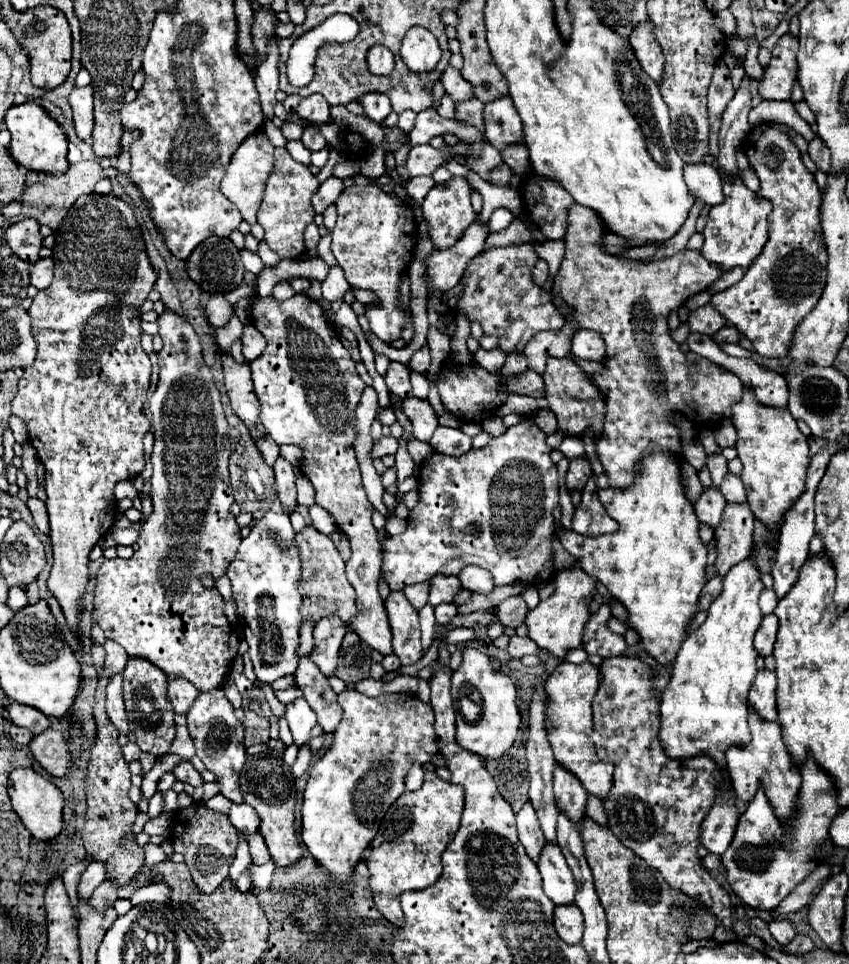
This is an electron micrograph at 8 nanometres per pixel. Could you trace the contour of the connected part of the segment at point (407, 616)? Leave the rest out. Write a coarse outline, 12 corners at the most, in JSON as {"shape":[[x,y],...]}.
{"shape":[[402,591],[384,605],[402,665],[424,655],[418,611]]}

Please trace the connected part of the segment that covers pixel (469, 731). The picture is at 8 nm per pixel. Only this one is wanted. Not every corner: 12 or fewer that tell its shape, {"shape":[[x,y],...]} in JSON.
{"shape":[[478,649],[452,673],[458,743],[502,757],[520,729],[516,685]]}

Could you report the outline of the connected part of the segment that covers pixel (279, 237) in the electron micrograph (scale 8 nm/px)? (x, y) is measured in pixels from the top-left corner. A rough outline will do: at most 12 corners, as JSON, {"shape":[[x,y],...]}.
{"shape":[[274,153],[258,223],[280,259],[304,255],[318,179]]}

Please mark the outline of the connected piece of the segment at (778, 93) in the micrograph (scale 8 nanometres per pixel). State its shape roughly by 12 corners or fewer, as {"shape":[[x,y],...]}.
{"shape":[[798,37],[772,49],[760,83],[764,99],[790,99],[798,73]]}

